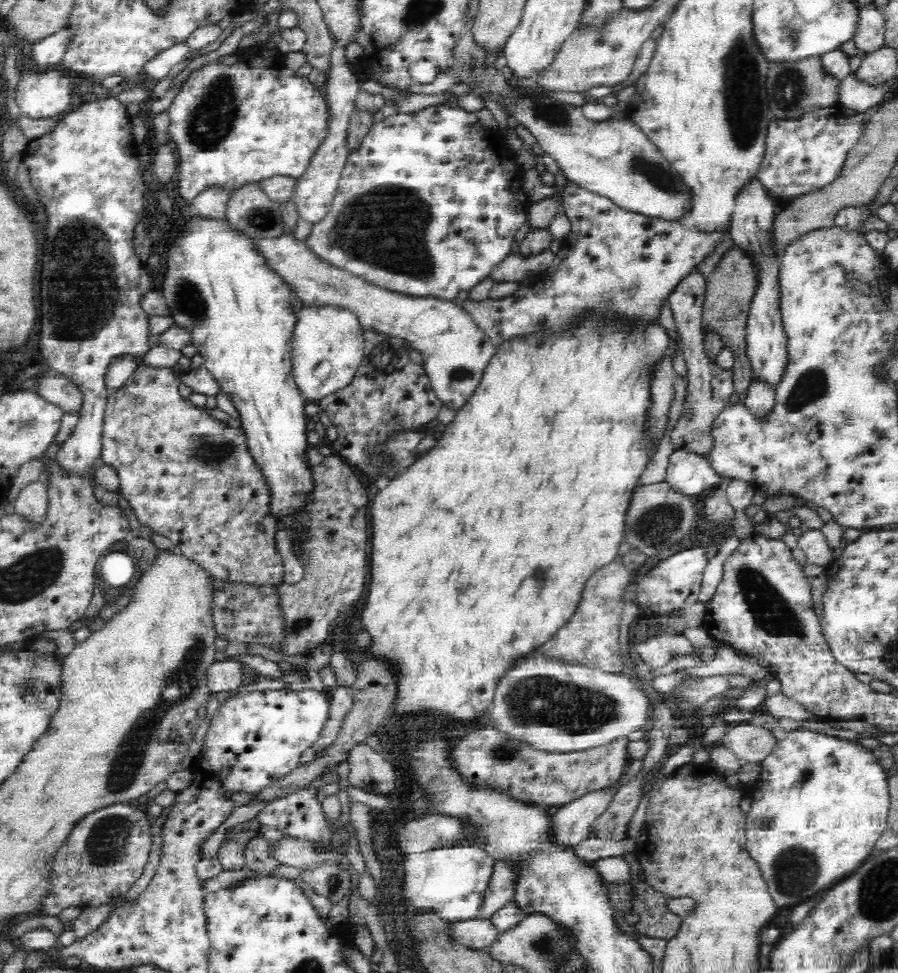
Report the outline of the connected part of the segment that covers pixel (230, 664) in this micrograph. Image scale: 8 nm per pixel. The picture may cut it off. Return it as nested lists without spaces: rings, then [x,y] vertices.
[[[235,658],[215,661],[208,667],[207,684],[209,692],[231,691],[242,685],[242,664]]]

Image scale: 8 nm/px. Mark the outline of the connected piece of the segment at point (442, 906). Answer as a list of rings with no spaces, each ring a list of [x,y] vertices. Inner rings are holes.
[[[458,845],[403,855],[401,859],[405,912],[434,914],[448,923],[477,918],[495,864],[486,852],[472,845]]]

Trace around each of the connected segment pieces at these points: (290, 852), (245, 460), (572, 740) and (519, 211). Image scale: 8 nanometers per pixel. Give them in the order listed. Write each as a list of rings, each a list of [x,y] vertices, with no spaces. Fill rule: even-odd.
[[[292,837],[270,841],[270,858],[282,866],[311,869],[326,859],[326,854],[316,853],[309,842]]]
[[[139,362],[124,386],[108,392],[104,412],[100,457],[104,465],[116,471],[119,478],[118,491],[121,494],[122,501],[124,505],[128,505],[133,510],[147,533],[156,533],[169,538],[180,552],[190,559],[198,561],[217,580],[252,586],[274,586],[275,588],[284,586],[282,555],[280,555],[276,539],[274,539],[276,524],[269,513],[270,495],[269,490],[267,490],[268,486],[265,485],[260,471],[256,469],[254,461],[247,453],[246,441],[240,428],[230,427],[220,420],[214,419],[208,415],[206,408],[198,408],[192,405],[189,399],[182,398],[179,395],[179,383],[170,368],[148,366],[144,365],[144,362]]]
[[[534,650],[530,654],[514,660],[510,666],[510,670],[498,680],[492,704],[494,710],[490,712],[490,717],[494,719],[494,727],[496,727],[497,730],[505,732],[505,734],[511,736],[513,740],[525,740],[525,742],[533,744],[533,747],[537,748],[537,750],[562,753],[580,752],[582,750],[589,750],[598,746],[610,744],[610,742],[618,740],[618,738],[622,738],[622,736],[628,736],[632,731],[640,728],[647,730],[650,722],[650,701],[649,696],[647,696],[640,685],[636,683],[628,673],[621,672],[618,674],[610,674],[587,666],[568,664],[557,658],[542,654],[540,650]]]
[[[440,103],[414,113],[396,113],[374,123],[363,141],[349,152],[332,207],[325,218],[312,226],[312,232],[308,234],[304,243],[310,253],[316,255],[322,263],[346,271],[372,286],[406,296],[454,301],[458,292],[469,291],[475,284],[486,279],[496,264],[511,255],[512,242],[518,230],[527,221],[526,212],[529,210],[528,196],[524,194],[521,186],[524,171],[516,162],[514,152],[508,147],[506,137],[501,138],[498,131],[481,125],[476,112],[468,112],[460,106],[452,108]]]

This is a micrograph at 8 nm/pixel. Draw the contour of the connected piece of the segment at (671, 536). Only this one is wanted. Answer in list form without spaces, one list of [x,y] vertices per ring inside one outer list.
[[[666,481],[648,485],[638,484],[626,512],[624,540],[631,548],[638,549],[644,554],[654,554],[654,558],[666,558],[669,554],[674,554],[674,546],[678,546],[684,534],[690,532],[694,524],[696,504],[691,497],[674,492]]]

